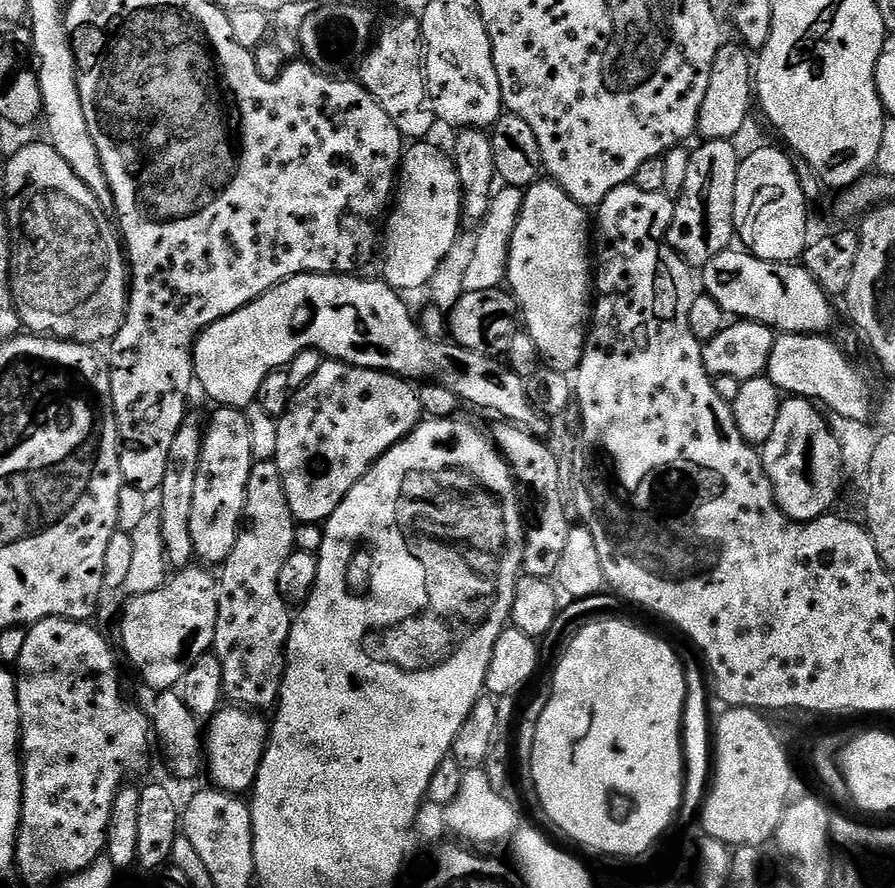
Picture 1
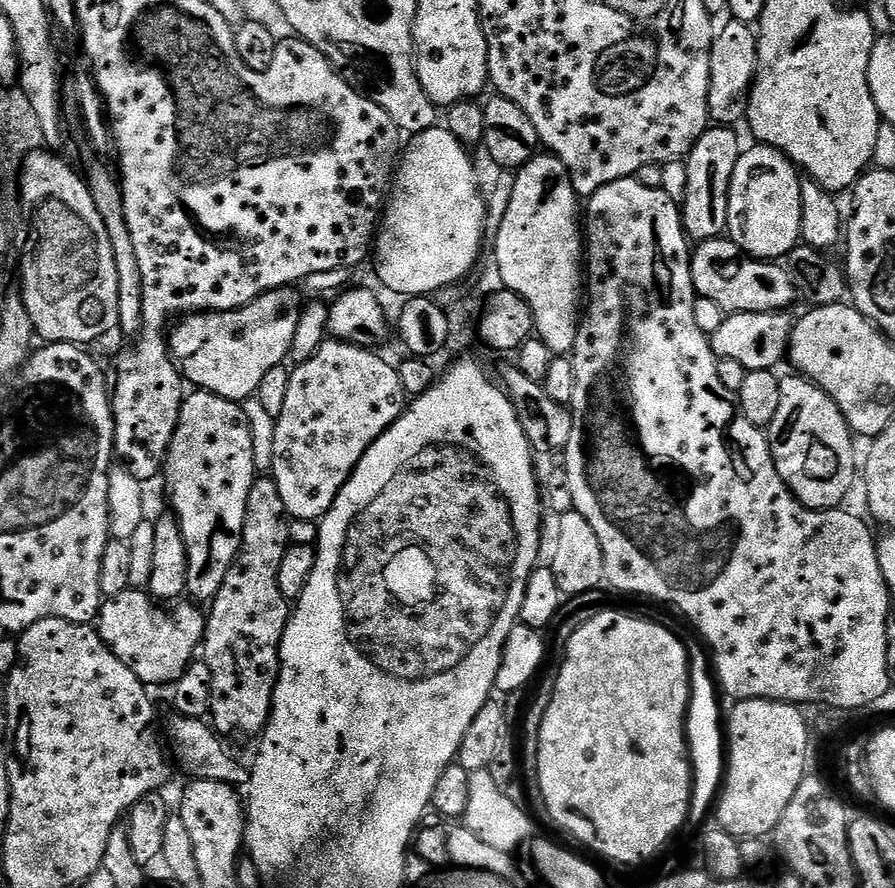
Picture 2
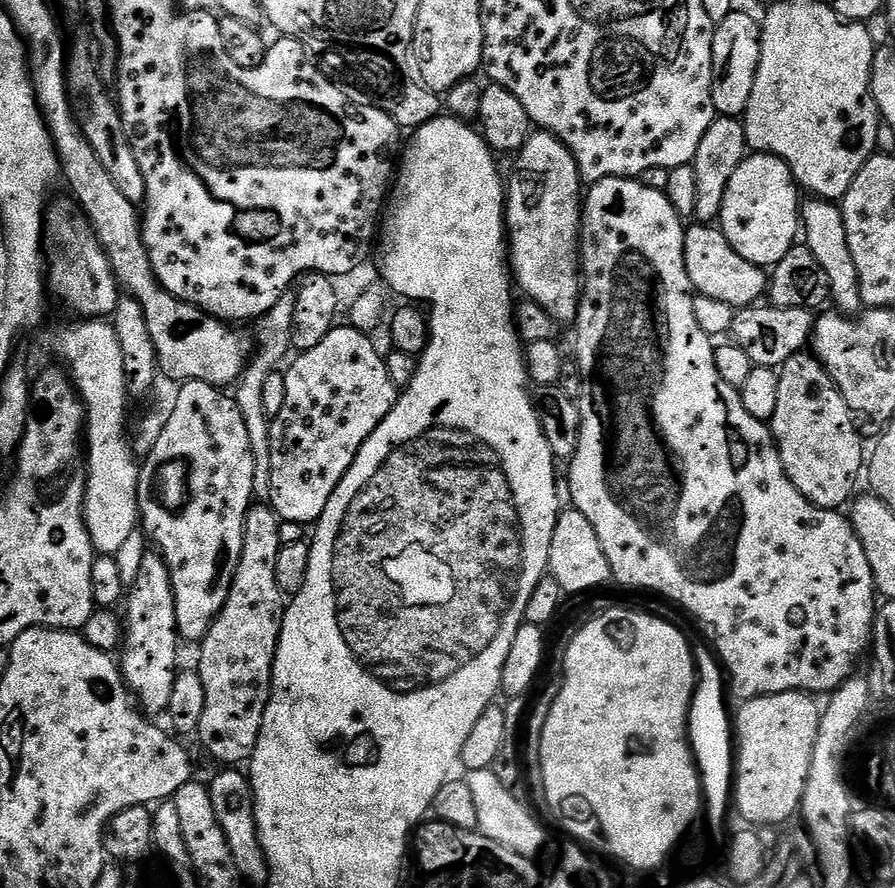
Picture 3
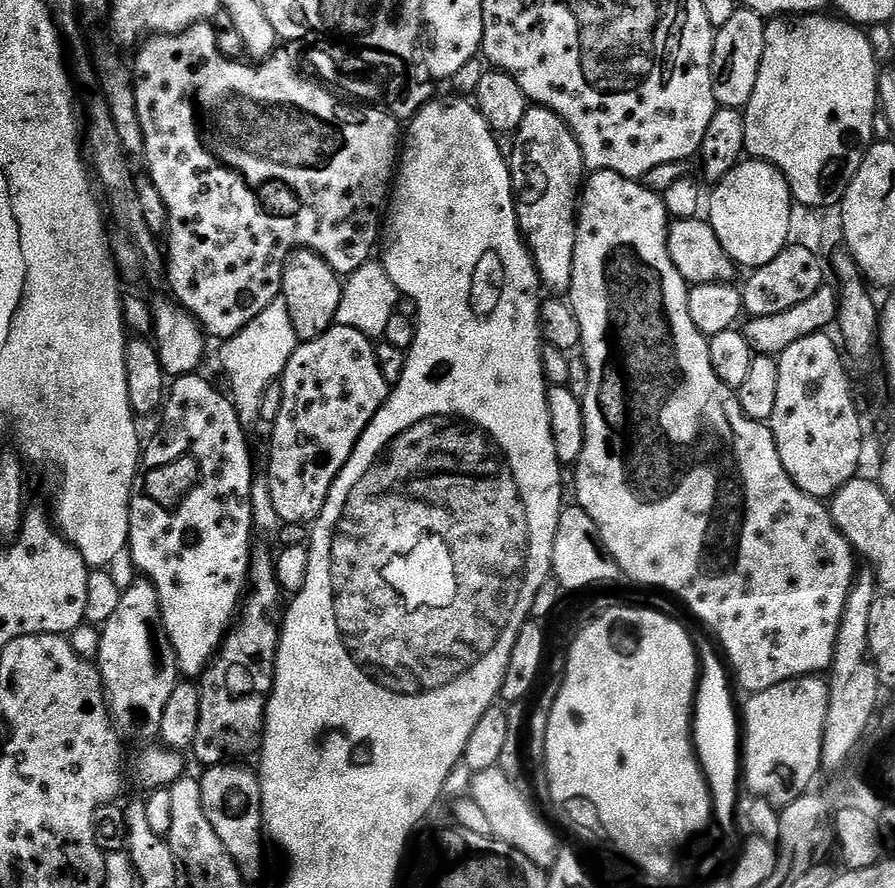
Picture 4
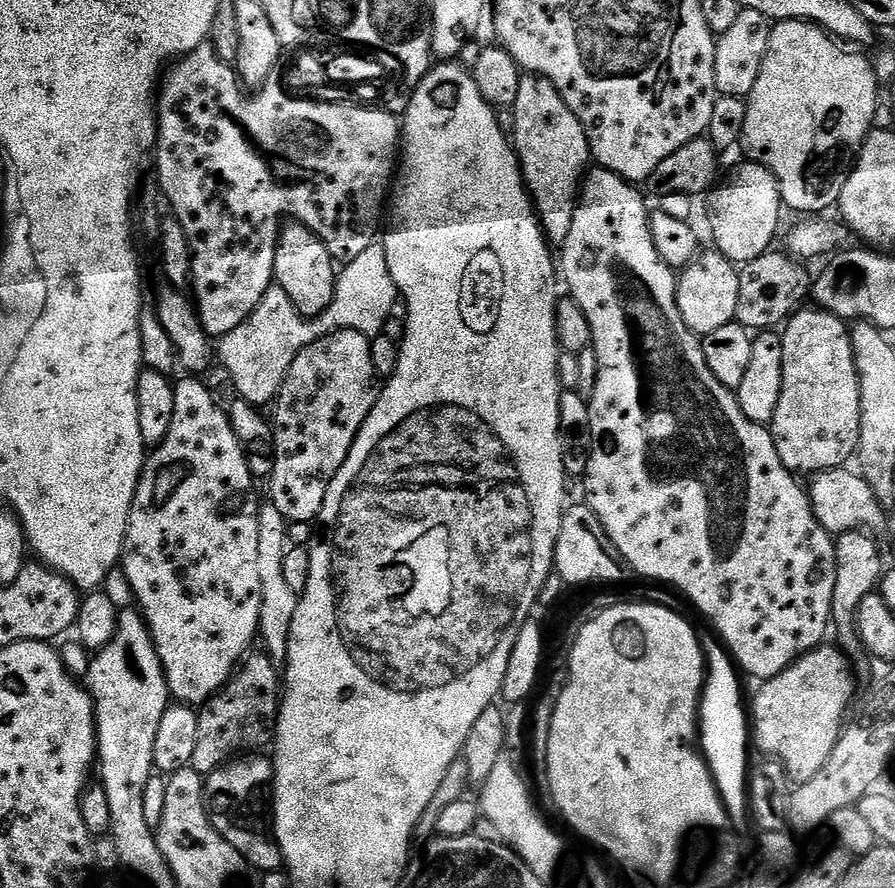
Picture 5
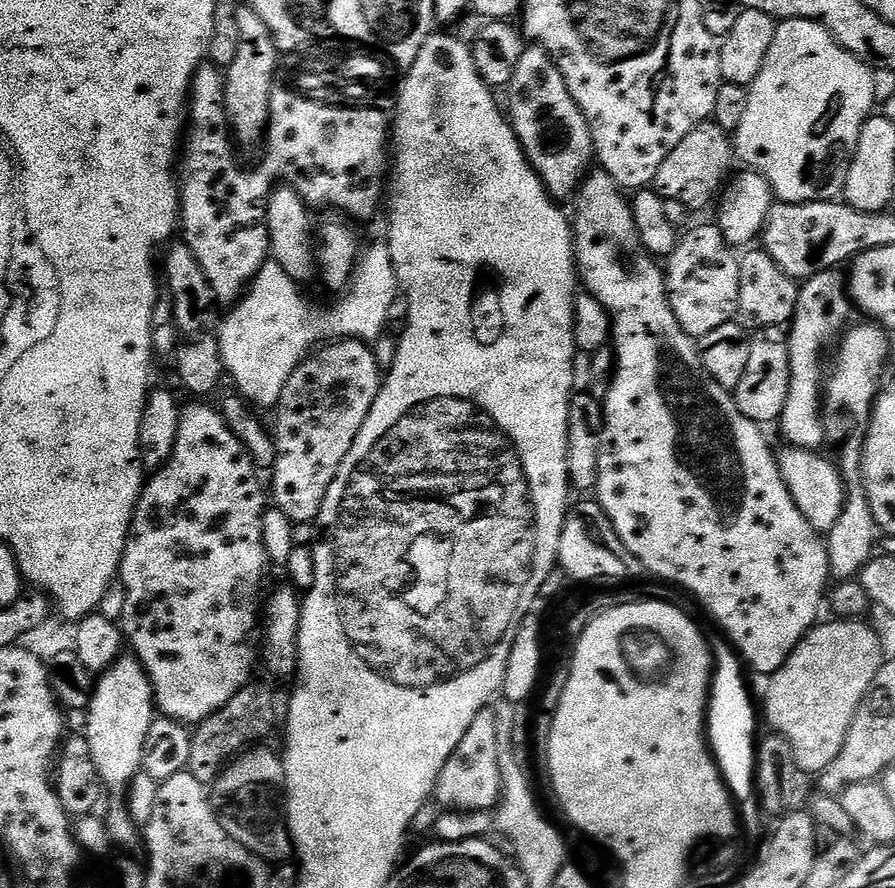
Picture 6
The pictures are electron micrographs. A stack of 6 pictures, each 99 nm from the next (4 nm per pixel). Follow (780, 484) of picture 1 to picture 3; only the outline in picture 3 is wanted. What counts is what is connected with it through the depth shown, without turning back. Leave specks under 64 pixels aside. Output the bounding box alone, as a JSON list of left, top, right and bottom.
[770,351,866,509]

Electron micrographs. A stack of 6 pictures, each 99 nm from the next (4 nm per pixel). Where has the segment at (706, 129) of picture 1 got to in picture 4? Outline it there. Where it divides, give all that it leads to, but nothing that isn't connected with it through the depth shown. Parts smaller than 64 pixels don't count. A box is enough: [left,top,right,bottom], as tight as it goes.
[712,6,766,108]

